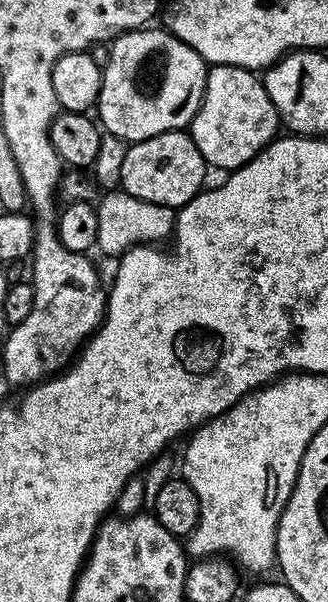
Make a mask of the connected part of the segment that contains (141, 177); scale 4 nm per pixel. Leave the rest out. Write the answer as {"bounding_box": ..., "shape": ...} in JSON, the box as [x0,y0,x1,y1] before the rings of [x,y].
{"bounding_box":[119,130,209,210],"shape":[[[180,130],[134,141],[127,149],[125,162],[121,162],[119,184],[122,191],[133,194],[133,198],[178,210],[201,191],[207,172],[209,165],[201,150],[197,150],[193,138],[186,131]]]}

